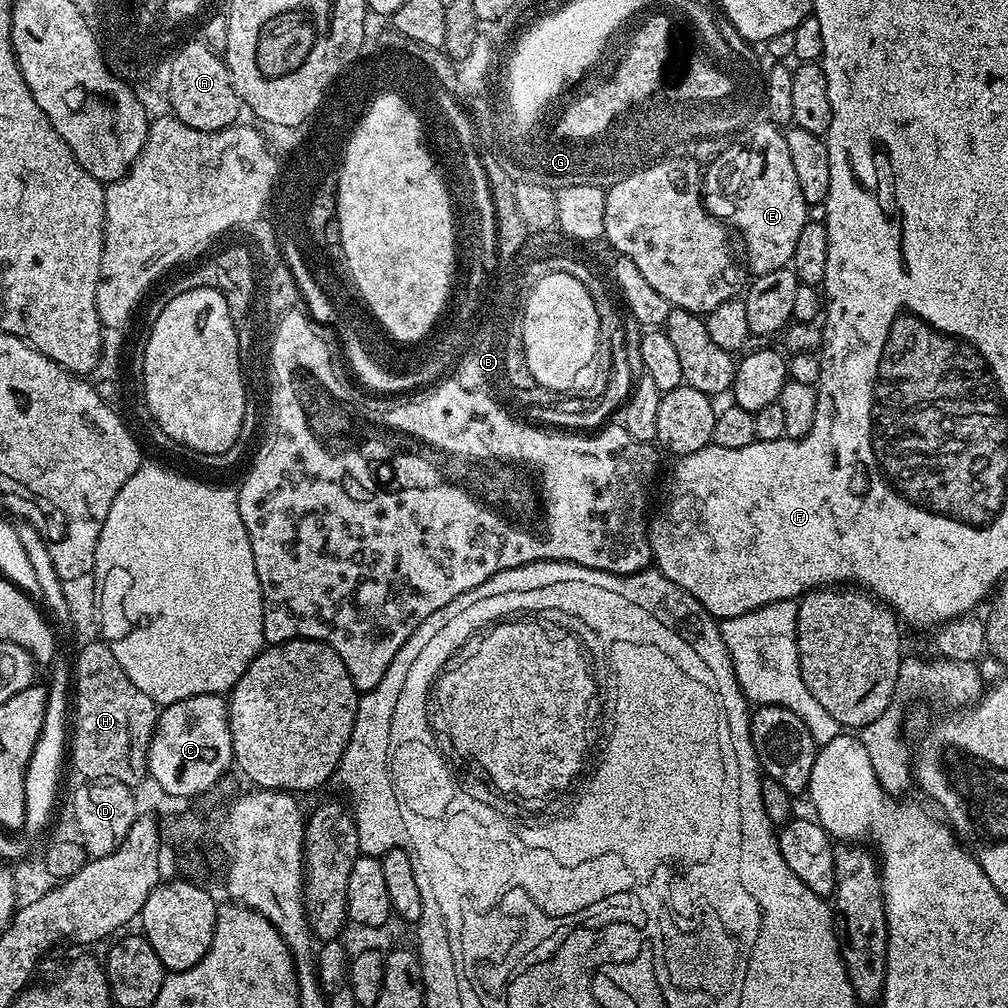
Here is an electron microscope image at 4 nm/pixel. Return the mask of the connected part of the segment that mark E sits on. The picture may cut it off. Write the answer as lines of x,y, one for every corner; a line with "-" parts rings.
771,122
764,123
756,136
756,143
764,148
764,168
760,168
760,176
752,180
748,196
740,200
740,210
733,216
733,229
738,236
740,231
740,236
744,239
742,252
746,257
747,271
753,277
770,274
770,270
791,265
798,234
802,234
802,226
808,224
809,208
802,198
798,177
794,175
794,166
790,162
790,146
786,146
784,132
774,132

